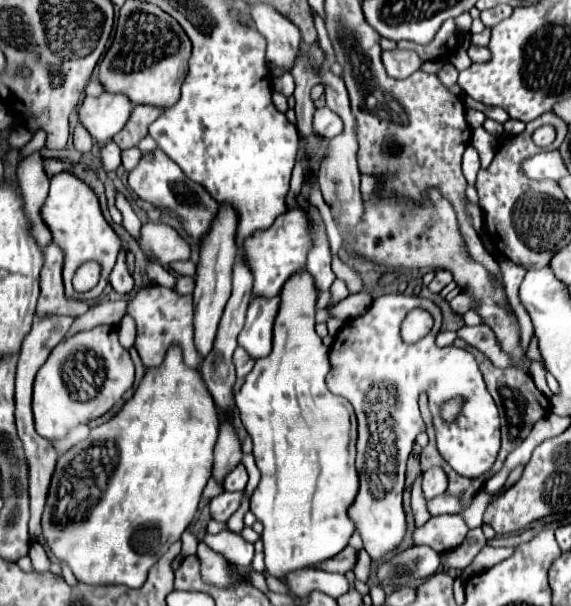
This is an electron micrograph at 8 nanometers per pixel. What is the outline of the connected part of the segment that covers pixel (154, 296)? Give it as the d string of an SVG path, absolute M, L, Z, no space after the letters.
M151 284L141 288L129 298L127 314L137 322L137 340L135 348L145 364L145 368L159 368L169 346L177 344L183 350L183 360L189 368L199 366L199 354L193 344L193 298L181 296L171 288Z

